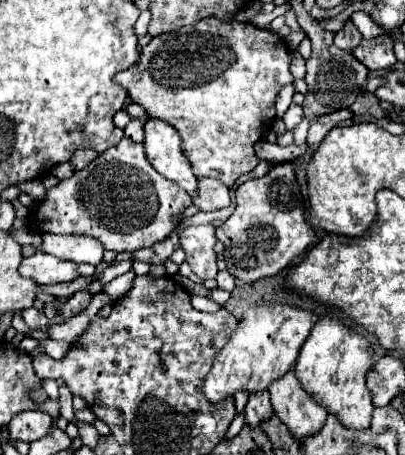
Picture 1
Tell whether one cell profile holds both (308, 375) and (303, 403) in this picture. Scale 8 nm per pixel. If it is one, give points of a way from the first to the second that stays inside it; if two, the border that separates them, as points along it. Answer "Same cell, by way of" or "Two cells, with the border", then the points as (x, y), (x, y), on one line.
Two cells, with the border (294, 369), (296, 377), (299, 379), (299, 384), (305, 389), (307, 394), (312, 395), (313, 400), (317, 404), (325, 408), (328, 415)

